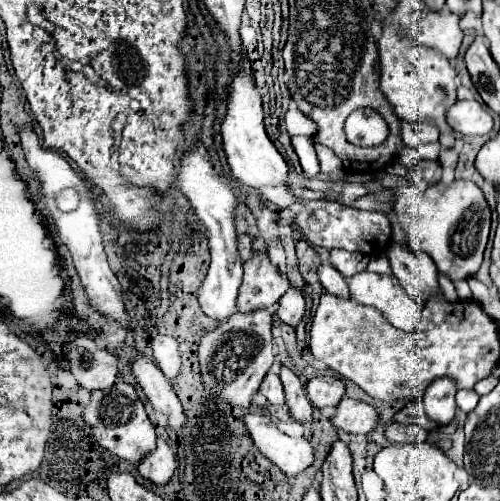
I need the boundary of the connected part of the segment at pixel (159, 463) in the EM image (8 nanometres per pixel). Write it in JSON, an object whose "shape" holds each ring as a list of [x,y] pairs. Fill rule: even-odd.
{"shape":[[[163,438],[157,440],[157,446],[153,452],[145,454],[139,464],[137,470],[141,476],[149,478],[155,484],[165,484],[169,482],[169,478],[175,472],[175,456],[171,452],[171,448],[167,446],[167,442]]]}

